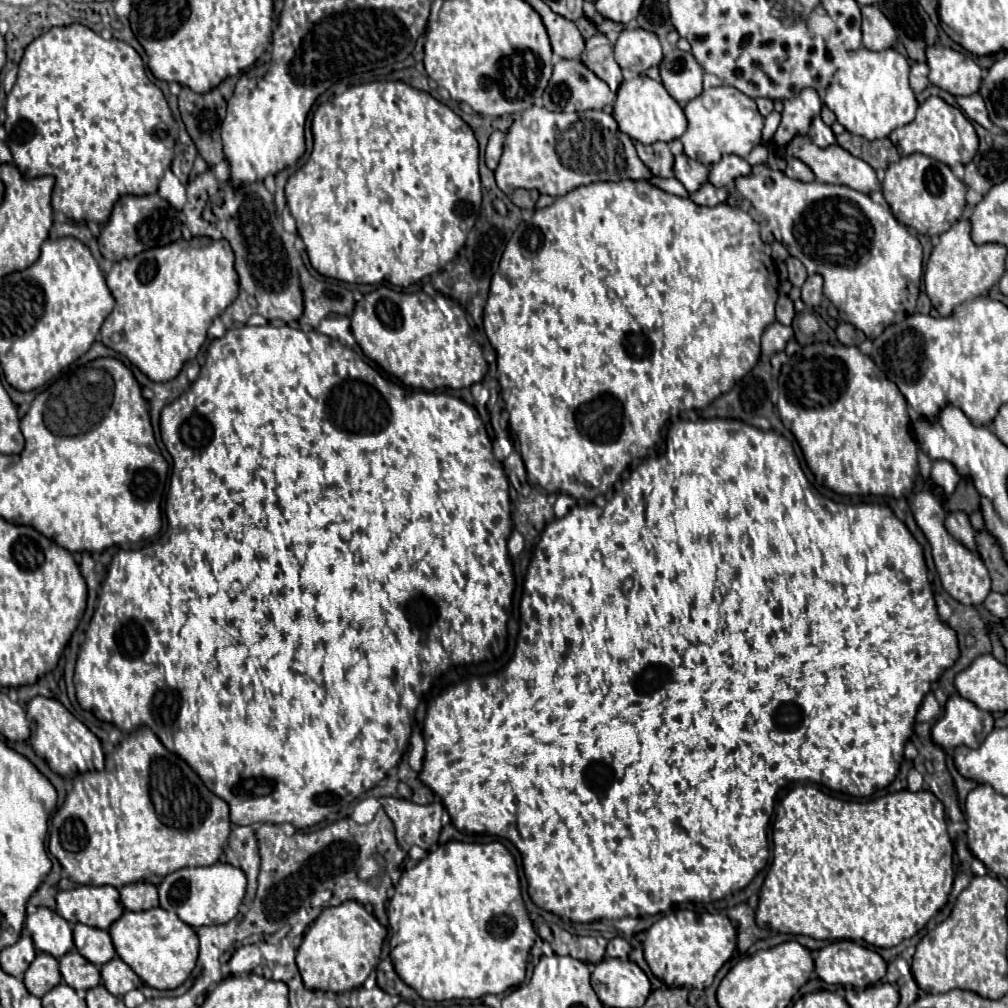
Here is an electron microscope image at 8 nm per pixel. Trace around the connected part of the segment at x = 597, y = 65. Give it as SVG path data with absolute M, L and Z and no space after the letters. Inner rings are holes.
M596 34L596 36L586 40L586 48L584 48L580 60L598 78L602 78L610 86L612 92L616 92L616 88L624 80L622 78L622 70L614 60L614 44L604 34Z

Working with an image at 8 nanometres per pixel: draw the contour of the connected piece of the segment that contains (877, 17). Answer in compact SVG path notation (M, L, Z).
M876 6L862 8L862 34L864 34L864 48L874 52L888 50L896 44L894 26Z

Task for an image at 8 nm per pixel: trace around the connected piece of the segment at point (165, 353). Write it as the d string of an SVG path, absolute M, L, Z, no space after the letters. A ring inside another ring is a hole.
M212 238L176 240L136 258L120 260L106 274L106 284L116 306L100 328L102 344L126 356L154 382L168 382L178 376L184 362L198 354L212 320L238 294L232 248L228 242Z

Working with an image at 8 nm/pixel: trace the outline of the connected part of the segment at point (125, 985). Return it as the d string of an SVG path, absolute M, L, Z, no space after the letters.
M118 956L100 968L100 976L102 976L102 984L106 986L106 990L114 996L124 996L126 992L142 986L142 980Z

